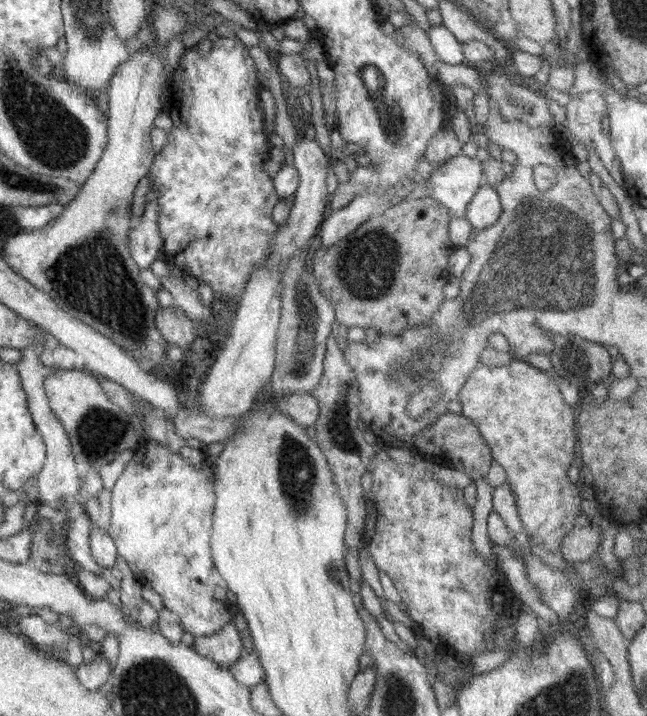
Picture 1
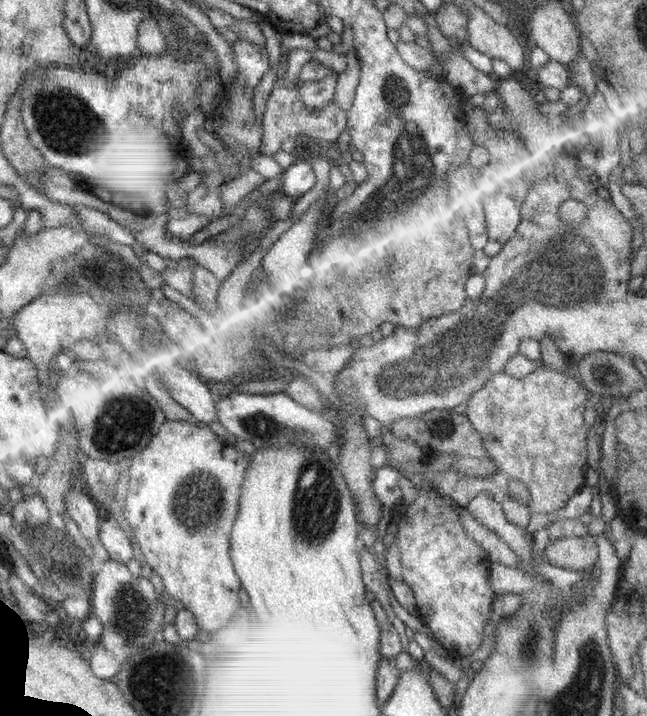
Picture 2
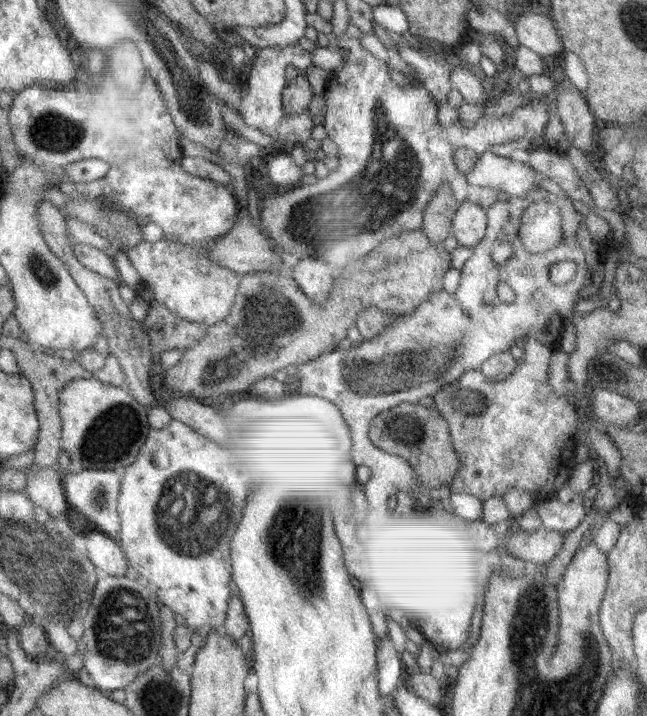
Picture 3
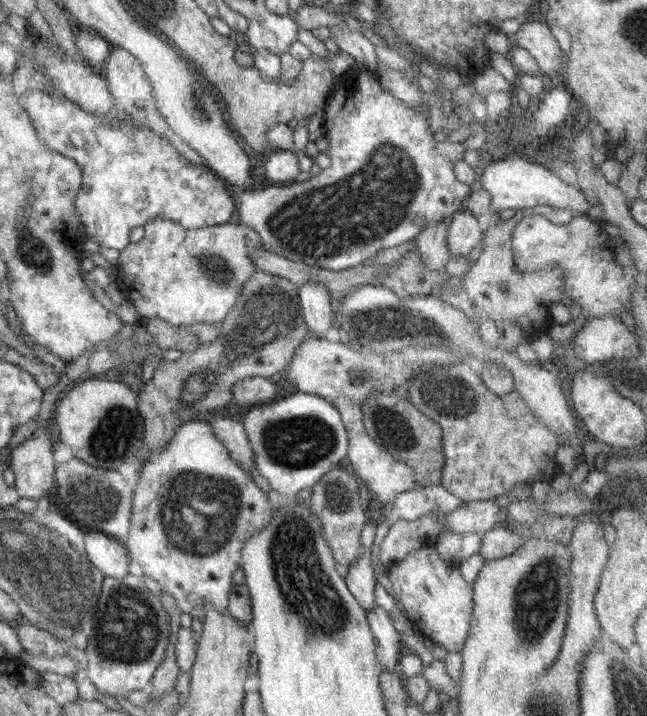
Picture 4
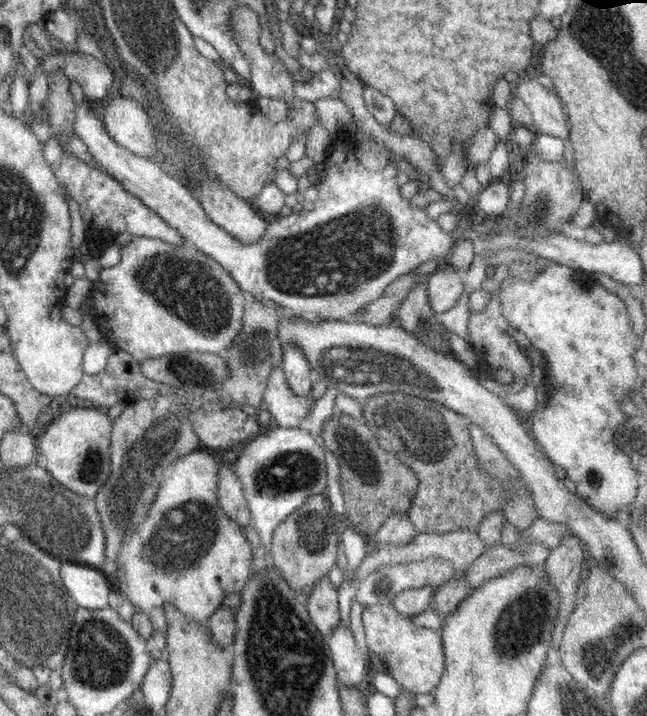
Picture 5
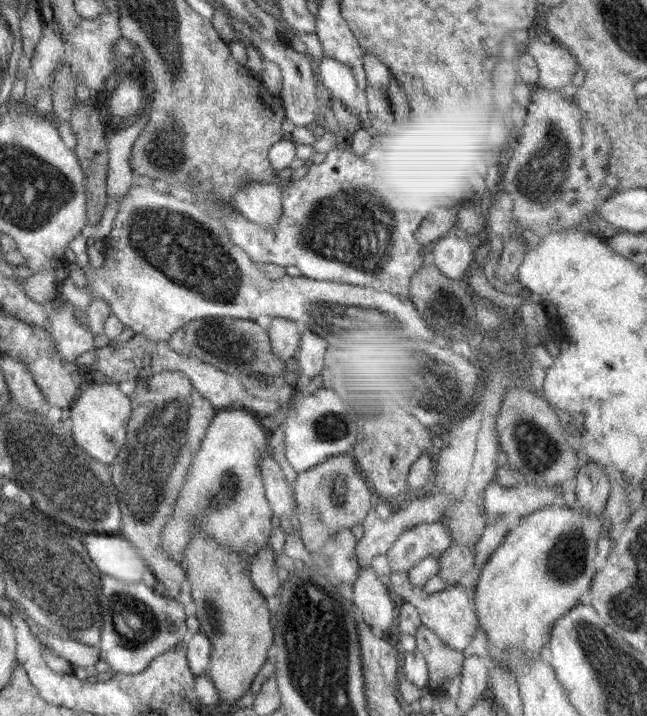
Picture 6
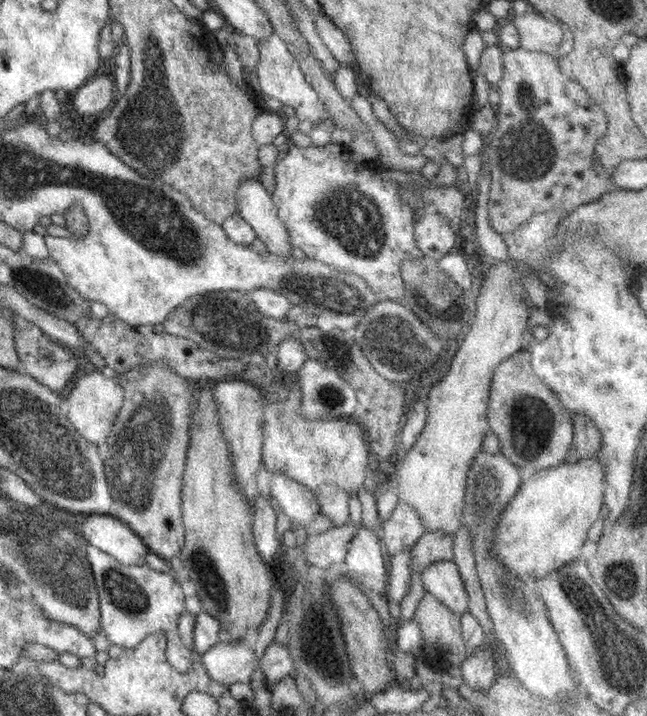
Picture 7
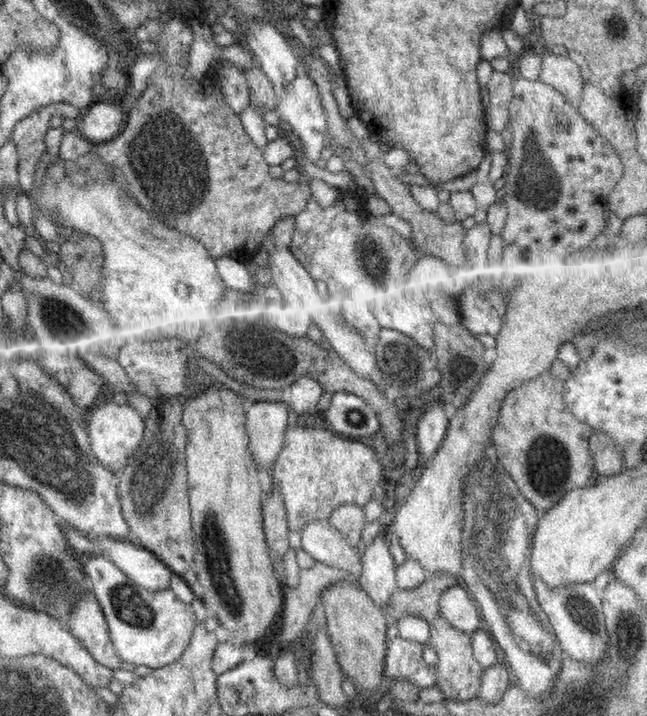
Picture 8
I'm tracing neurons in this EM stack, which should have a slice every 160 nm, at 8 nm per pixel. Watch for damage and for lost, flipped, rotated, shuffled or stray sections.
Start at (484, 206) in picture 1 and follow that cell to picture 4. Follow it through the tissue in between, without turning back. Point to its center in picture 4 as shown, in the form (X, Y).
(466, 230)

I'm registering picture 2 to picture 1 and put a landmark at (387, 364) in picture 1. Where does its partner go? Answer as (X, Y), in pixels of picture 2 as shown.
(406, 364)

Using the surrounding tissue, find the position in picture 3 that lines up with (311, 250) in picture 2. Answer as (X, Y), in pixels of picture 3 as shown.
(297, 246)

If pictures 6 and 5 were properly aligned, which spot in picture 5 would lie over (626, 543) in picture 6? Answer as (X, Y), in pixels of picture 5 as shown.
(599, 594)

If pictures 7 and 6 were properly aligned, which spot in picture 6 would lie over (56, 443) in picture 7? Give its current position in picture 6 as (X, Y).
(65, 461)

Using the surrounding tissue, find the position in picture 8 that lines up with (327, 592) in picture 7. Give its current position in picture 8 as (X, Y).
(338, 617)

